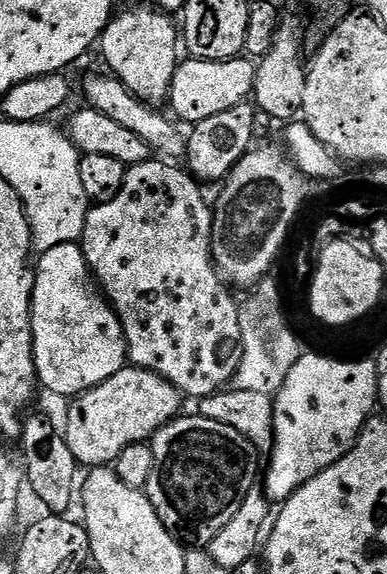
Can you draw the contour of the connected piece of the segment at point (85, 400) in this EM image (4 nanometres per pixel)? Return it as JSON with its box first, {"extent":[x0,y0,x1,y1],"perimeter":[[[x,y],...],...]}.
{"extent":[64,366,184,469],"perimeter":[[[133,366],[121,368],[119,372],[112,374],[112,378],[100,382],[100,386],[81,392],[79,396],[69,401],[70,409],[66,412],[66,428],[64,424],[68,450],[72,450],[74,459],[87,469],[113,465],[118,455],[129,444],[147,443],[169,420],[175,419],[183,411],[182,403],[184,403],[182,393],[160,374]]]}

